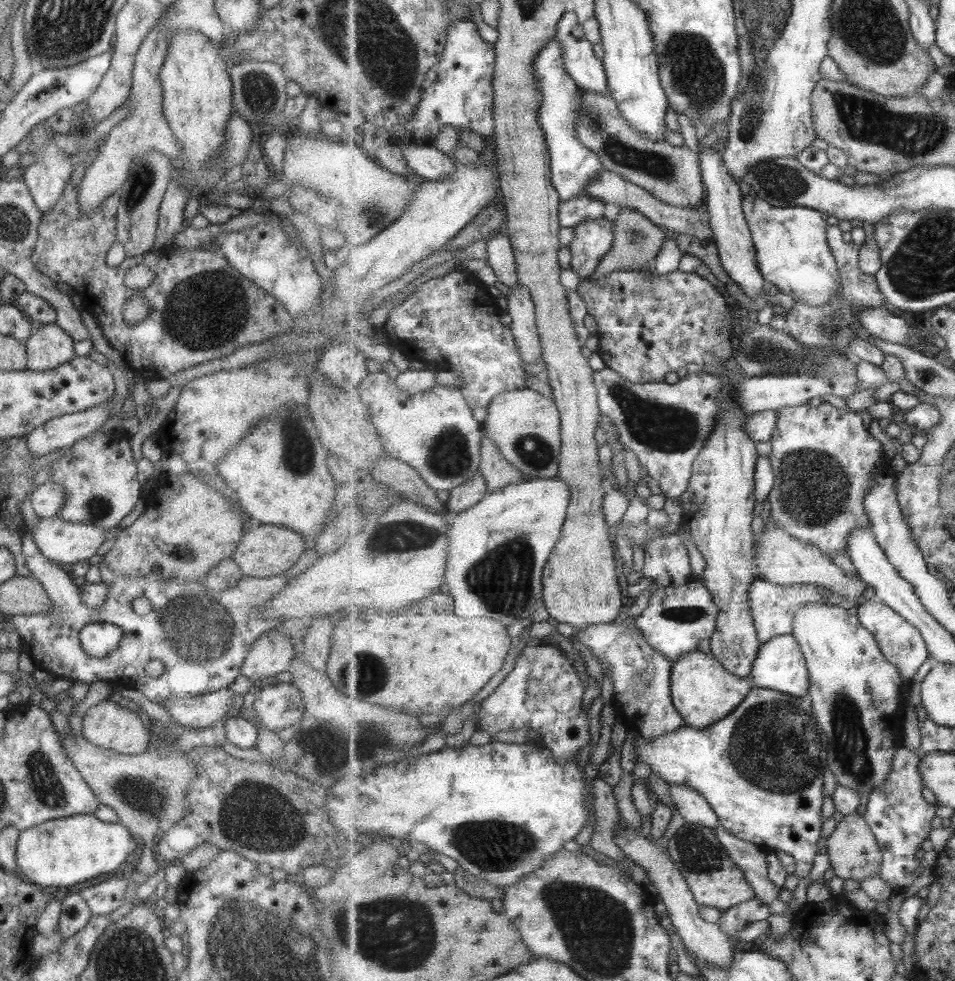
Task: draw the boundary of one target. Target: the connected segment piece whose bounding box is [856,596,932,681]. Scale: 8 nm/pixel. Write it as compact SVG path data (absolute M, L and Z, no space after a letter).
M874 596L871 597L871 600L867 600L863 605L857 607L856 612L864 626L867 626L868 630L871 630L872 634L875 634L879 639L880 646L883 647L887 658L903 671L904 678L908 681L914 678L920 672L920 668L924 666L924 662L932 655L926 638L918 630L918 626L914 626L910 620L904 618L904 615L898 614L894 608L888 606L888 603L877 600Z

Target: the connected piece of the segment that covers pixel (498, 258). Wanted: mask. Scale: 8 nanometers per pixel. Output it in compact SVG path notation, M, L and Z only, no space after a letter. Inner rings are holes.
M494 234L488 239L487 252L498 279L510 288L520 285L519 262L511 237Z

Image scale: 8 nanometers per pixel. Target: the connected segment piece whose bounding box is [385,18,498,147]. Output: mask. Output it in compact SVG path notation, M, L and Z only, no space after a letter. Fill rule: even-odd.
M472 19L455 20L451 24L449 30L450 36L448 46L442 62L437 67L438 79L437 82L431 86L426 86L425 94L422 103L419 104L419 109L414 114L414 120L408 122L404 126L403 133L392 133L385 136L388 140L399 146L406 145L422 145L422 146L436 146L438 136L442 134L442 126L444 124L451 124L455 128L461 130L471 130L479 133L482 136L496 135L496 114L495 114L495 74L497 69L497 45L484 40L483 34L480 33L478 24Z

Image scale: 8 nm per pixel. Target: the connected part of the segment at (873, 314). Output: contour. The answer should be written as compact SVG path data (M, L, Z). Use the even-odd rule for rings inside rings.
M885 306L860 312L860 322L873 336L896 344L906 345L912 334L912 326L901 315L892 314Z

